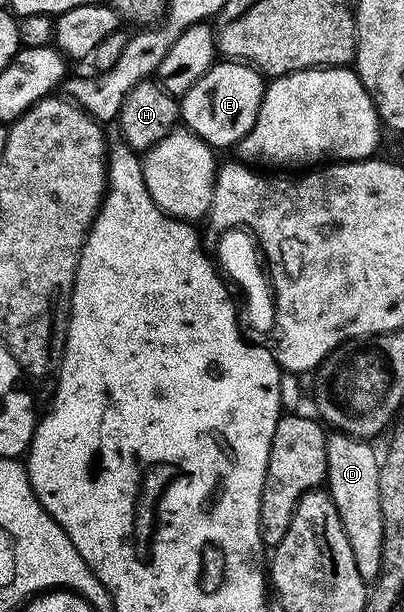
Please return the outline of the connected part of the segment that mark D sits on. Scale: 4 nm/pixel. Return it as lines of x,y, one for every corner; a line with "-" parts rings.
338,432
327,436
327,480
325,489
341,516
345,536
349,536
349,548
353,548
353,560
364,583
371,584
381,572
383,548
383,517
381,516
381,488
379,468
381,458
375,455
370,441
354,438
352,434

